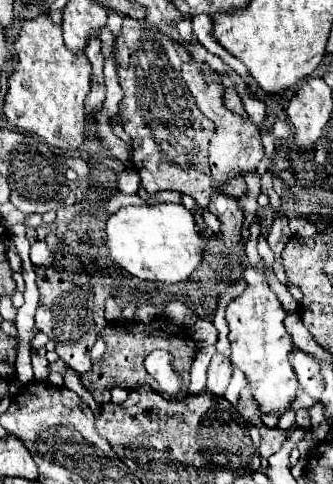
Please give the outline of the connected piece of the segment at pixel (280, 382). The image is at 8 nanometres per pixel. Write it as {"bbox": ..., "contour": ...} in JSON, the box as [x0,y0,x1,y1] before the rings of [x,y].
{"bbox":[226,263,298,411],"contour":[[[262,263],[258,267],[246,267],[244,277],[248,281],[248,287],[242,297],[234,299],[226,307],[226,321],[230,325],[230,343],[232,343],[232,355],[230,359],[246,373],[248,387],[254,393],[254,399],[260,405],[260,411],[282,411],[290,407],[290,399],[296,395],[298,383],[294,369],[290,365],[290,353],[294,351],[292,339],[284,327],[286,311],[282,309],[278,297],[270,291],[266,273],[262,269]]]}

